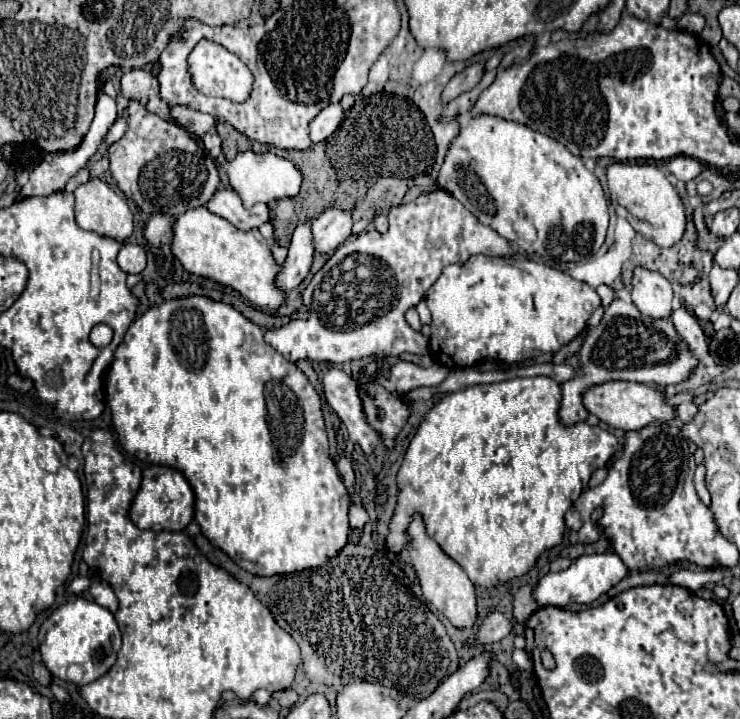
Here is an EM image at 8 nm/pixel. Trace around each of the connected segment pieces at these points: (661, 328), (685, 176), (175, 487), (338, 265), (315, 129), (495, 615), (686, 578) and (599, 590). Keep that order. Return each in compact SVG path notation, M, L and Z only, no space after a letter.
M614 300L610 308L606 308L602 322L592 328L584 346L580 350L582 368L576 370L576 376L562 386L562 402L558 410L558 418L564 426L574 426L588 418L588 412L582 404L584 388L592 384L604 384L610 380L628 380L642 384L678 384L690 376L690 372L698 366L698 360L688 352L684 340L680 340L672 320L652 320L644 316L634 304L624 300Z
M676 156L676 158L668 160L666 166L668 166L668 170L670 170L678 180L684 180L684 182L694 180L694 178L702 172L702 168L704 168L700 160L688 158L688 156Z
M148 466L142 472L142 484L140 484L138 492L134 494L128 516L140 530L154 530L154 532L184 530L194 518L194 492L192 492L192 486L174 468Z
M444 188L422 192L414 202L390 208L388 220L390 228L386 234L368 230L358 236L350 236L314 274L310 284L302 290L302 302L310 312L308 320L290 320L280 328L264 328L266 342L286 360L346 364L370 356L398 358L402 352L428 354L428 338L412 330L404 320L404 314L408 308L424 300L428 288L436 282L442 268L452 262L464 262L474 254L516 258L516 252L506 238L496 234L492 228L480 224L478 218Z
M330 104L328 108L324 108L324 112L320 112L320 116L316 116L316 120L312 120L310 124L312 142L324 142L328 136L332 136L338 130L342 118L344 110L340 104Z
M490 612L484 620L484 624L480 624L478 628L478 638L476 642L478 644L484 644L484 642L500 642L504 636L508 634L524 634L524 624L510 624L500 612Z
M714 568L714 570L694 571L691 569L678 569L670 576L670 582L676 586L686 586L688 590L696 592L700 590L706 582L720 582L722 580L722 570Z
M604 552L604 554L592 554L592 556L580 556L574 560L574 564L568 570L562 572L550 572L540 578L534 598L538 600L540 606L560 606L564 608L570 602L580 602L580 604L590 604L602 594L606 594L614 584L618 584L626 576L628 568L620 560L618 554L614 552Z

